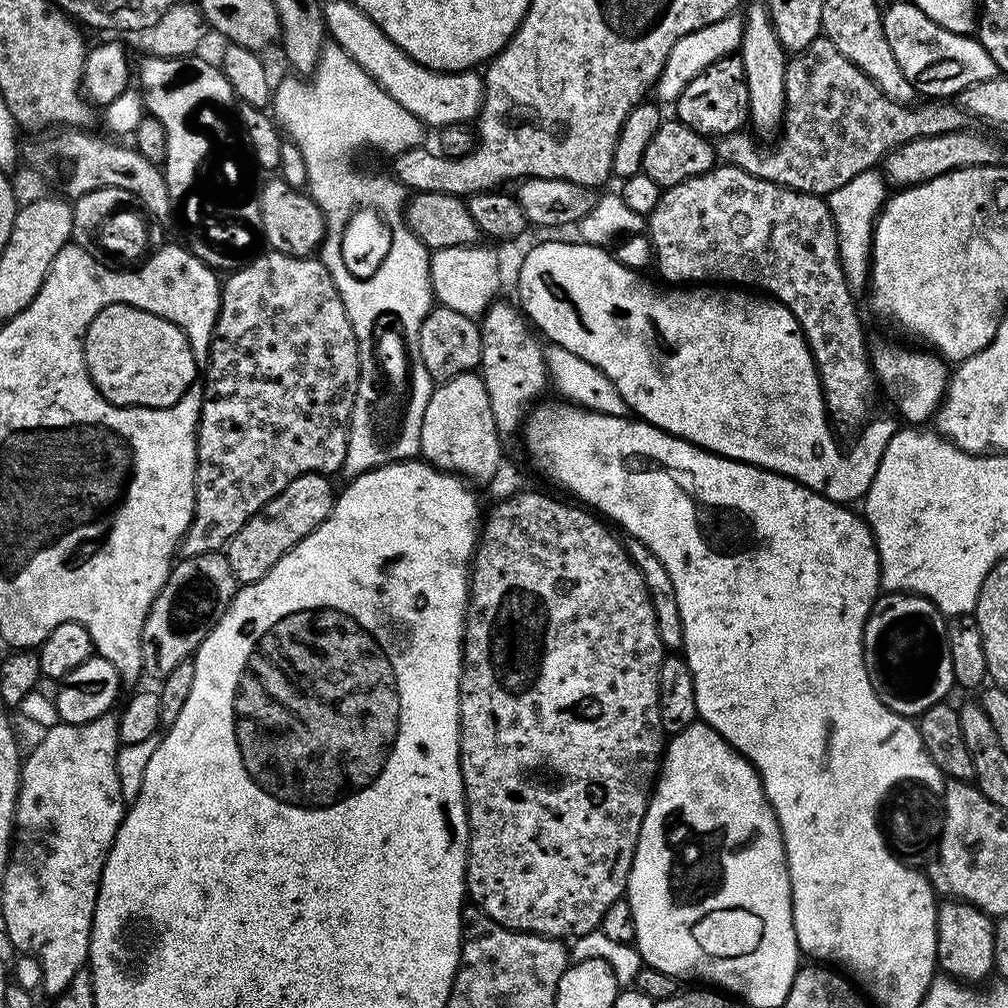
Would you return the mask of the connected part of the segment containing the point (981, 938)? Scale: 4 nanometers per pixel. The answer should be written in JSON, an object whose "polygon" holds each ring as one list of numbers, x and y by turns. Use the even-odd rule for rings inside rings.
{"polygon":[[948,898,939,905,938,927,940,930,940,947,938,964,944,968,949,977,961,982,980,982,994,972,996,967,996,951,994,950,994,934,996,926,993,917,987,916,965,900]]}

